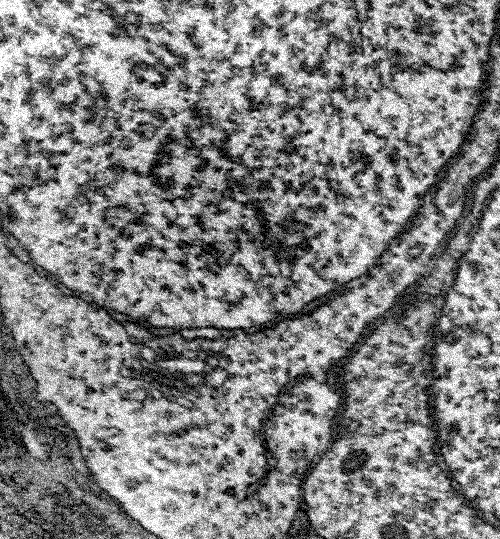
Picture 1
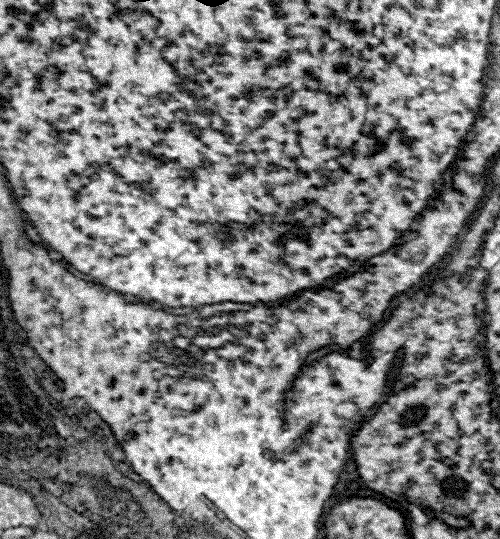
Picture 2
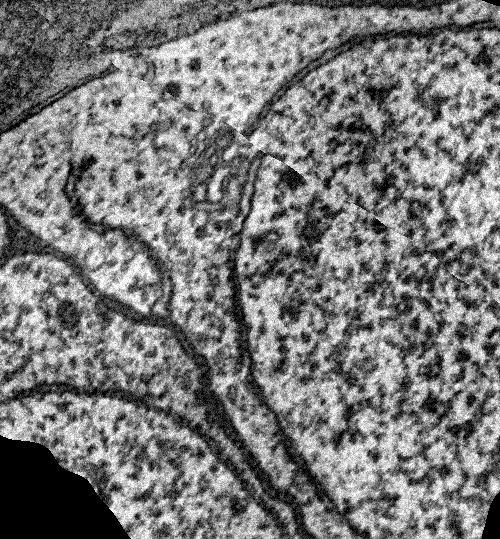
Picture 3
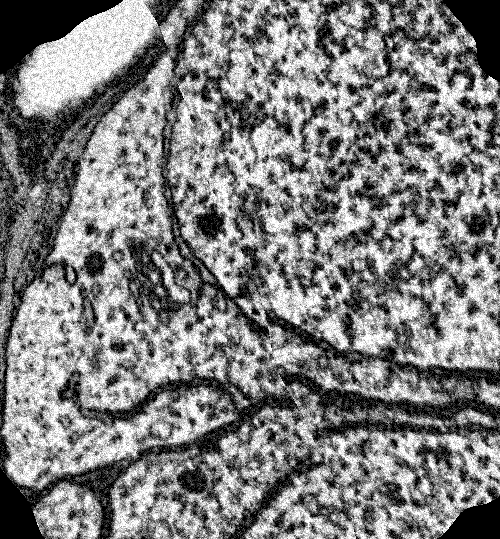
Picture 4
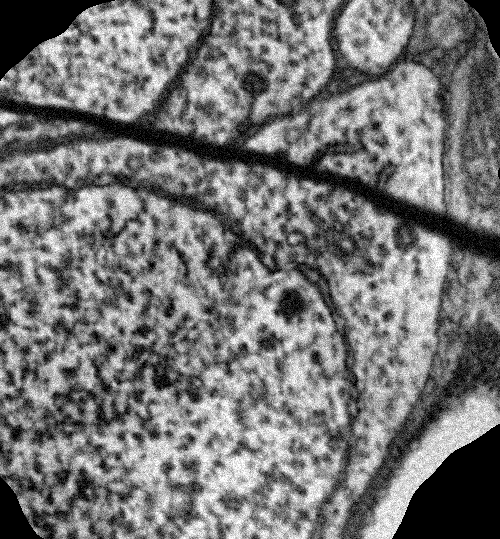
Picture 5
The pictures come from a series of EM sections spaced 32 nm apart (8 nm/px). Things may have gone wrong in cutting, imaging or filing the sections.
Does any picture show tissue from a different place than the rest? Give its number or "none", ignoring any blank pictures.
none

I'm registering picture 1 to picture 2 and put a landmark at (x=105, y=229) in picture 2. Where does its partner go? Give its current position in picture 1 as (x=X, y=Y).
(x=94, y=250)

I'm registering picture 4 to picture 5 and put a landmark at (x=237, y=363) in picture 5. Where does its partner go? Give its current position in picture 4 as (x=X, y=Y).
(x=259, y=154)

